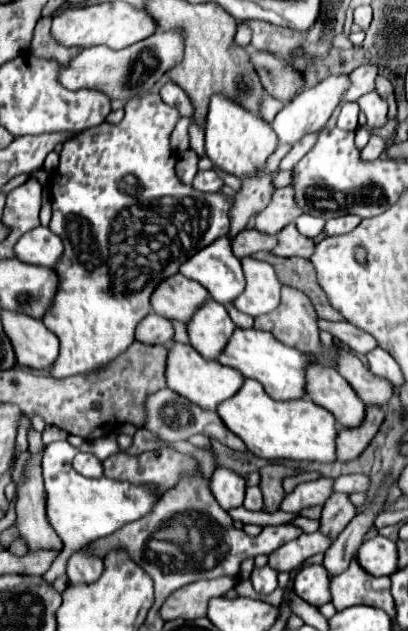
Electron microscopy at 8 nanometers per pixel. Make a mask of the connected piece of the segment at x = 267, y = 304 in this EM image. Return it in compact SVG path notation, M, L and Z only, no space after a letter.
M243 258L243 272L245 272L245 290L235 298L233 306L249 316L261 316L279 306L281 296L281 282L275 276L271 264L261 262L257 258Z

